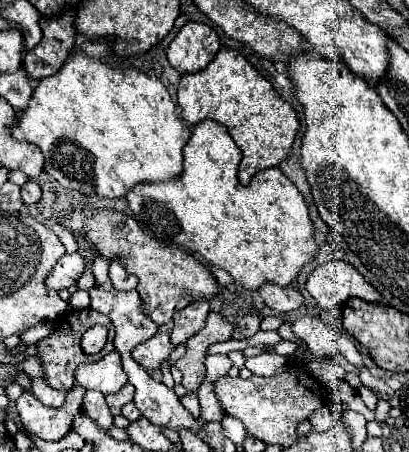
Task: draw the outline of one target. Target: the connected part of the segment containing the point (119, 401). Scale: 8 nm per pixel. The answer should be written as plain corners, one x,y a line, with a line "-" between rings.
127,384
123,390
119,390
117,394
109,394
105,396
107,398
107,404
109,404
109,412
111,416
117,416
121,414
121,408
133,400
133,394
135,394
135,388
131,384

